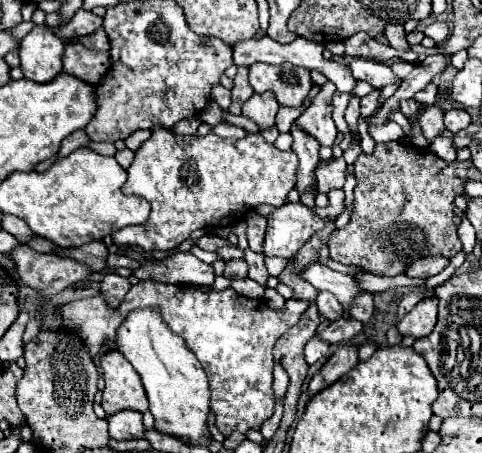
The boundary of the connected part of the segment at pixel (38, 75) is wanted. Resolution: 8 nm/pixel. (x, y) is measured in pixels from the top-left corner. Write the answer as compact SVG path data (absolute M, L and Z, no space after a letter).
M36 26L20 42L20 68L24 78L34 82L50 82L62 72L64 42L46 26Z

